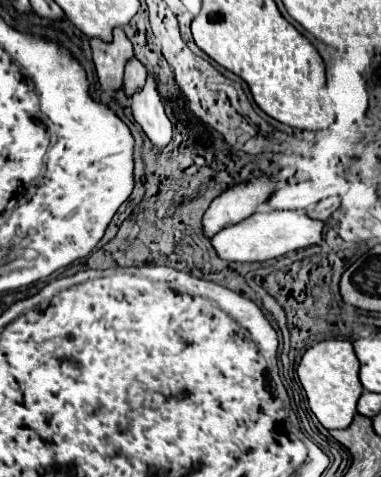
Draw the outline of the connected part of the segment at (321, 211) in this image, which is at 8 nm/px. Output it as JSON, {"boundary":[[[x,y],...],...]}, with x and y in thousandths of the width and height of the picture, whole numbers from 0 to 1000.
{"boundary":[[[848,417],[829,428],[822,440],[808,442],[808,449],[816,457],[856,463],[890,436],[892,428],[887,426],[892,421],[879,421],[879,432],[871,434],[858,419]]]}

